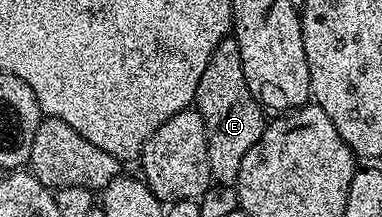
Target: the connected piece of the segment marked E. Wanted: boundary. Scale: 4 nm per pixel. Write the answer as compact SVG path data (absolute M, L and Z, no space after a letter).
M233 36L225 37L213 52L209 64L205 68L205 76L201 76L201 84L197 84L197 92L193 103L199 111L201 120L205 120L207 147L209 148L209 168L212 179L223 186L235 184L241 172L241 162L245 152L261 140L263 130L268 124L264 107L249 92L249 84L245 80L245 68L241 64L241 48Z

